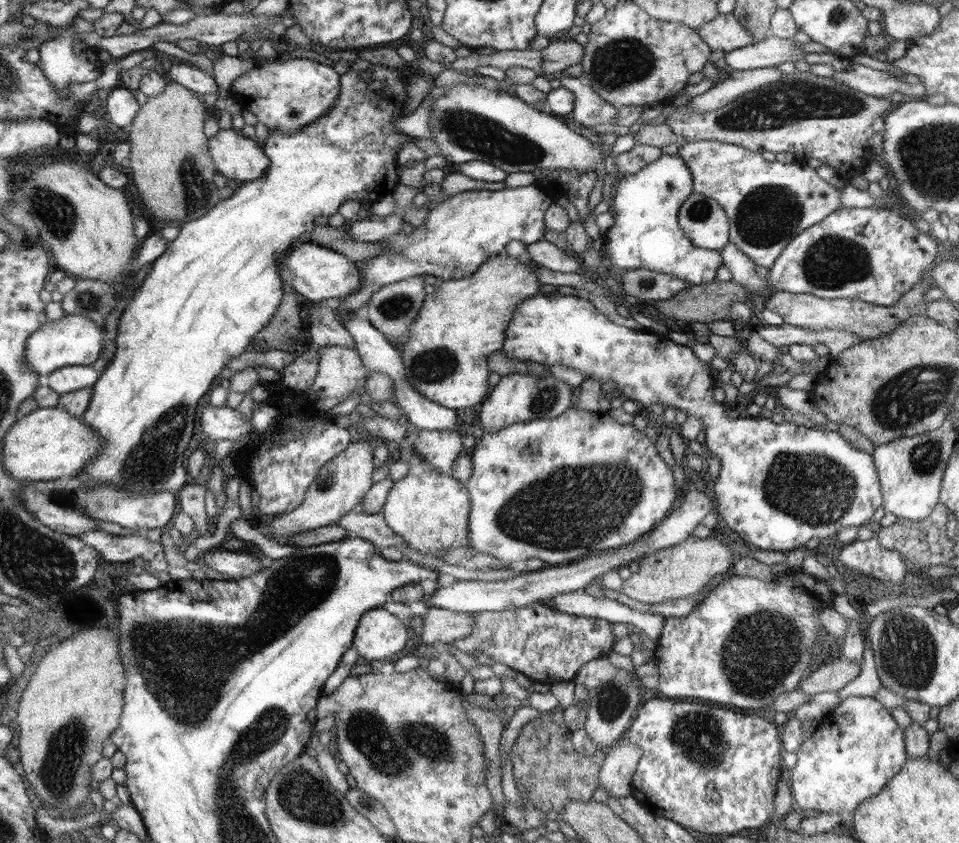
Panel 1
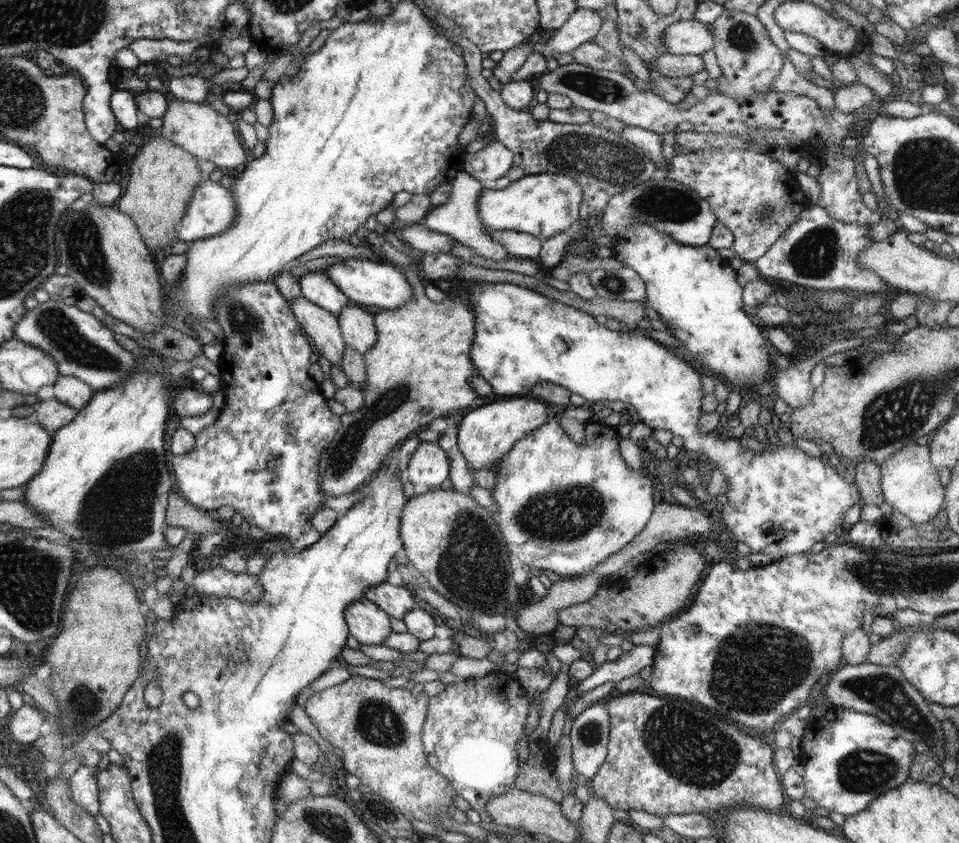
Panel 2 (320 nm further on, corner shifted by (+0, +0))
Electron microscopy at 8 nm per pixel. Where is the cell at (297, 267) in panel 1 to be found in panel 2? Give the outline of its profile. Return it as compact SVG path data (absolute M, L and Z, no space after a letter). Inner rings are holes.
M343 258L336 264L327 266L324 272L339 285L342 292L347 293L352 302L365 308L378 306L384 310L396 310L415 298L414 289L406 280L407 274L389 261Z

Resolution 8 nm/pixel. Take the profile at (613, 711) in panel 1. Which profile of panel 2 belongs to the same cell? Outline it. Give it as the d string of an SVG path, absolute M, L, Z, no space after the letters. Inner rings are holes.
M594 703L574 720L570 732L572 762L579 777L588 782L607 760L611 715L608 706Z

